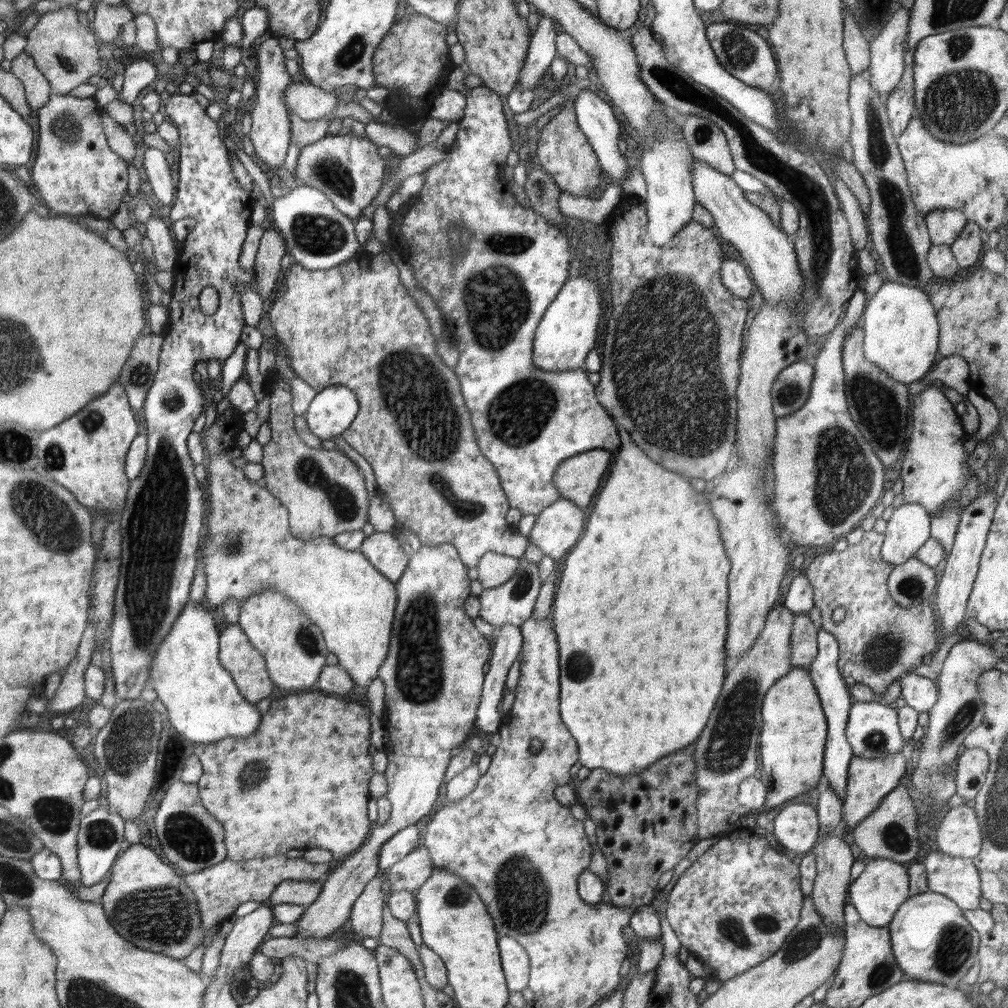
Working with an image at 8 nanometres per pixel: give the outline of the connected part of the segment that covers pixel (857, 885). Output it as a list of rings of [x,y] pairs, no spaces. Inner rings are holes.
[[[873,858],[864,871],[850,883],[848,902],[852,903],[862,922],[870,926],[888,927],[901,904],[909,897],[909,874],[906,867],[888,858]]]

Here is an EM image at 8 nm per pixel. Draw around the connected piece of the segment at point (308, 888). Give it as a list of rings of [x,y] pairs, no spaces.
[[[283,880],[269,896],[267,904],[273,906],[282,903],[292,903],[306,908],[320,894],[323,880]]]

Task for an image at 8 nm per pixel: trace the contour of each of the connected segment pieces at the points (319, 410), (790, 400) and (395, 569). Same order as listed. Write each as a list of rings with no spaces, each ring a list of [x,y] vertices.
[[[336,384],[316,393],[304,417],[317,438],[330,440],[350,427],[358,411],[359,402],[354,391]]]
[[[797,361],[778,374],[771,386],[774,414],[784,417],[796,412],[808,400],[814,368],[804,361]]]
[[[375,532],[366,536],[359,548],[368,562],[390,582],[400,580],[409,561],[394,533]]]

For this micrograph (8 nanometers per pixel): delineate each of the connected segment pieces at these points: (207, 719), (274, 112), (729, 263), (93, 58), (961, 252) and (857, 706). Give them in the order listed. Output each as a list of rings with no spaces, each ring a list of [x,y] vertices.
[[[189,599],[172,623],[170,632],[155,650],[149,670],[149,686],[154,688],[158,700],[166,706],[165,717],[184,738],[202,744],[216,742],[224,737],[250,736],[258,728],[262,716],[256,704],[248,702],[240,694],[230,673],[219,663],[219,632],[212,613],[205,603],[199,605]]]
[[[268,37],[256,44],[256,57],[258,60],[257,69],[259,72],[258,82],[256,82],[256,94],[251,101],[251,117],[252,124],[249,132],[252,144],[254,145],[254,152],[256,160],[264,162],[268,168],[271,166],[282,167],[288,152],[288,146],[291,142],[291,113],[286,106],[286,87],[294,81],[293,75],[286,68],[286,57],[284,57],[284,49],[279,45],[279,39]]]
[[[724,254],[720,269],[720,278],[723,285],[737,298],[749,300],[756,290],[750,272],[745,265],[727,257],[726,254]]]
[[[73,6],[54,8],[39,16],[38,22],[26,35],[27,44],[25,53],[34,60],[36,68],[48,79],[51,94],[69,95],[69,92],[78,85],[88,83],[88,79],[99,73],[100,55],[99,38],[91,27],[85,27],[78,21],[77,9]]]
[[[967,221],[967,225],[962,229],[958,238],[949,246],[956,262],[961,267],[969,266],[973,269],[977,266],[984,244],[980,231],[978,224]]]
[[[856,701],[850,707],[845,733],[853,754],[862,758],[884,758],[890,753],[900,753],[906,743],[899,729],[896,707],[878,701]]]

